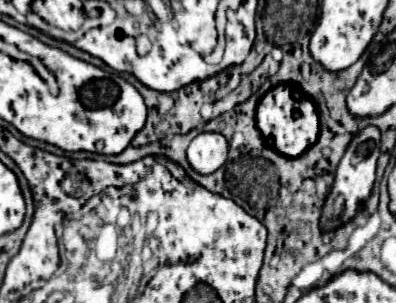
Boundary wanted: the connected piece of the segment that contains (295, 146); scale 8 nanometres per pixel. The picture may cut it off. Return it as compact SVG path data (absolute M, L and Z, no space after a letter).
M286 84L272 88L260 100L258 110L256 110L256 124L258 124L260 132L264 134L264 138L272 142L274 150L288 158L298 158L318 138L318 114L316 114L314 102L300 90L292 90Z

